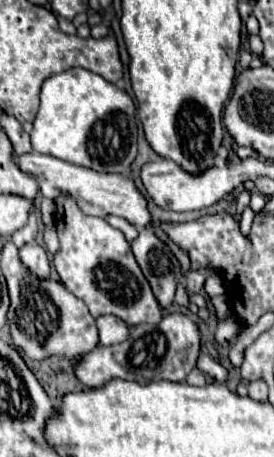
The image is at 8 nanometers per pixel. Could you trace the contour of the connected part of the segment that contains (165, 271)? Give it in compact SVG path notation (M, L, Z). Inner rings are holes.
M145 226L139 228L137 238L131 240L131 252L135 254L135 260L147 282L151 284L159 306L169 308L173 304L179 278L183 278L181 264L171 248L159 240L149 226Z

